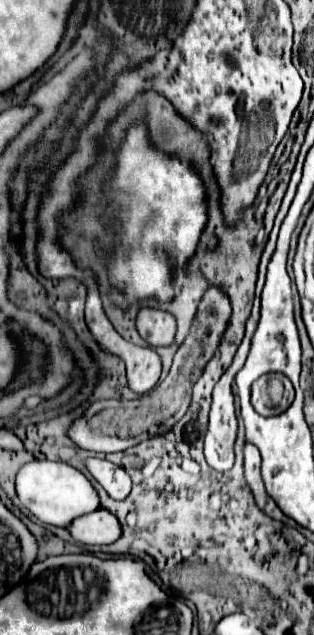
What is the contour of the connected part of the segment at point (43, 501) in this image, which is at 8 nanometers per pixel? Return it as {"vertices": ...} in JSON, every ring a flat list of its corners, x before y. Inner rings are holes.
{"vertices":[[26,463,16,477,16,493,20,497,20,503,44,525,68,527,78,515,88,515,90,511,100,509,100,497,98,491,92,487,90,479,68,463]]}

